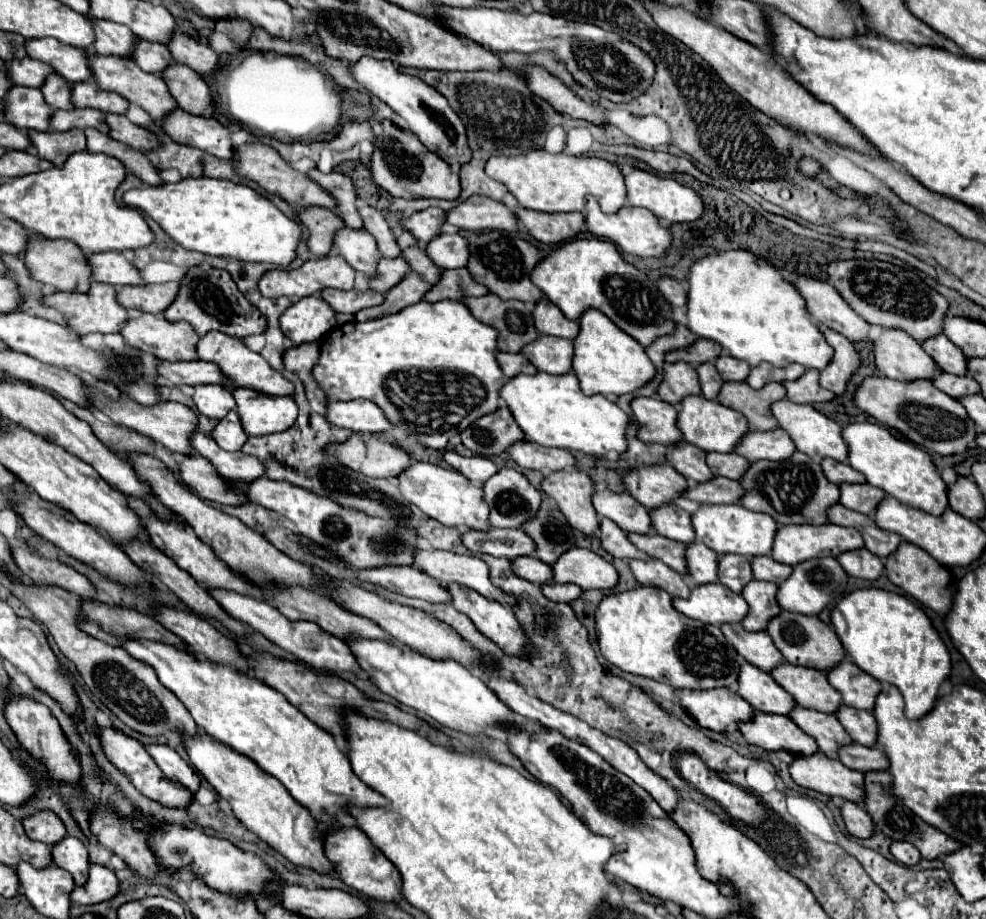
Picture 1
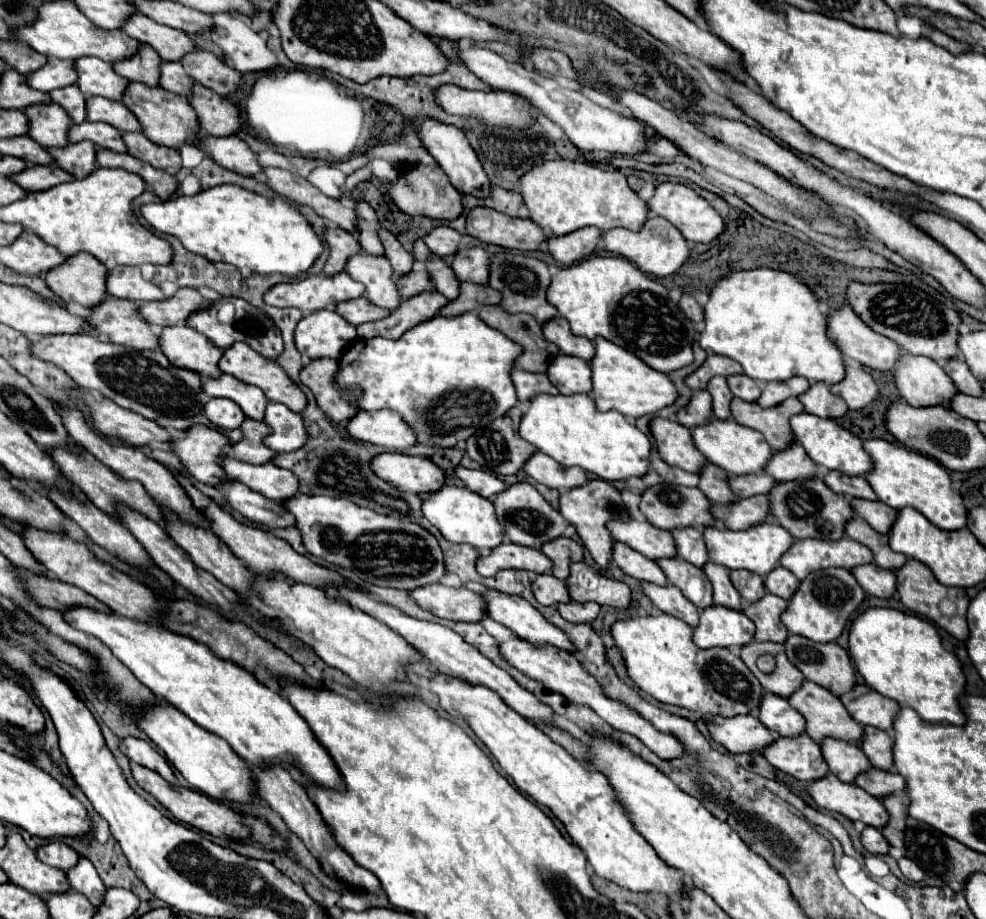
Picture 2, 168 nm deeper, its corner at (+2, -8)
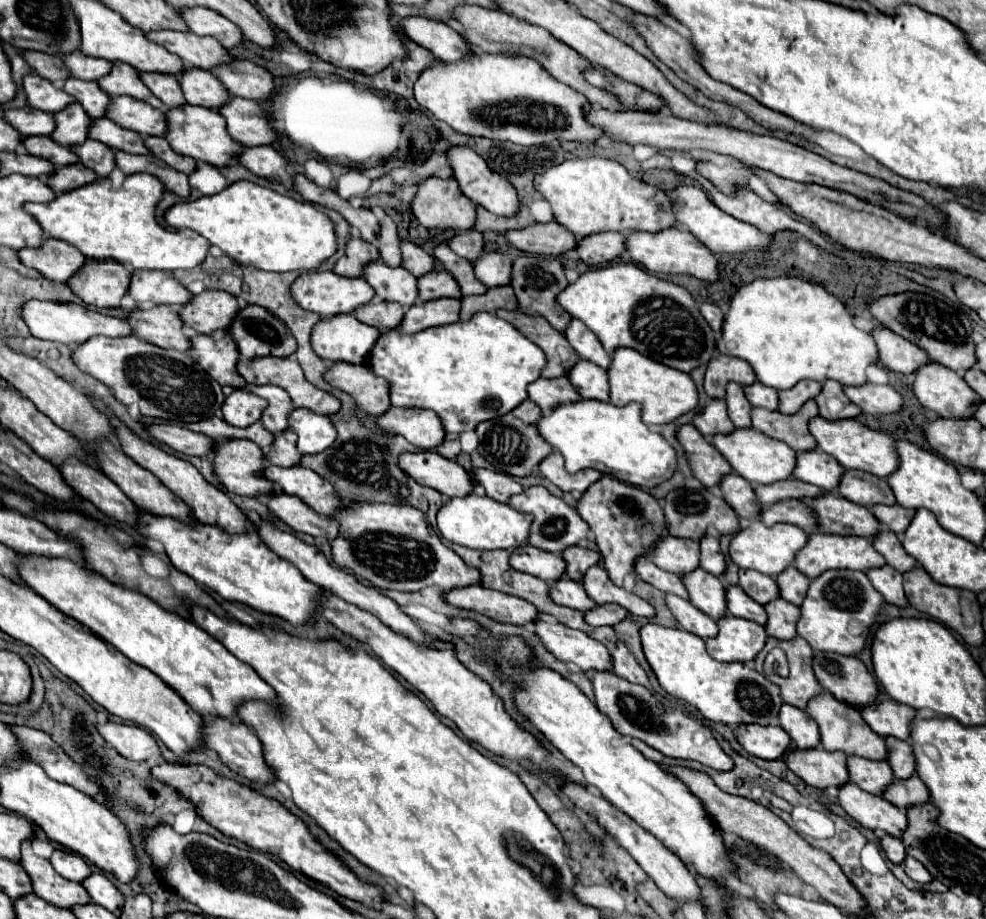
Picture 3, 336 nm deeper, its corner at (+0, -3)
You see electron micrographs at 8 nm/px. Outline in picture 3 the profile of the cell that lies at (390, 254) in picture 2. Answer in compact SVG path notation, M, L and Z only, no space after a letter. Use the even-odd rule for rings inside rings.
M403 241L401 251L403 251L403 267L409 273L413 273L417 279L435 271L435 257L425 253L421 247L417 247L409 241Z

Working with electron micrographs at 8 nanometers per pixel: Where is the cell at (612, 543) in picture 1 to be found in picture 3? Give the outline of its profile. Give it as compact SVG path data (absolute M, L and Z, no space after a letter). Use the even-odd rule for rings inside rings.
M641 557L641 559L635 563L635 573L637 573L645 583L657 587L657 589L663 591L663 593L675 593L675 595L679 595L679 597L683 597L683 599L689 599L683 581L681 581L677 575L659 569L659 567L657 567L655 563L651 563L647 557Z

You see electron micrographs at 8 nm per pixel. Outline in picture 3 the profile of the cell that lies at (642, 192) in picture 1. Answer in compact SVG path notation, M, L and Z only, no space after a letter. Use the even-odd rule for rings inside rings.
M683 185L677 189L677 193L679 193L679 199L673 201L673 207L677 211L677 221L683 223L713 253L735 255L735 253L767 249L771 245L771 235L765 235L757 227L743 223L743 221L727 215L725 211L721 211L717 205L713 205L713 201L707 197L707 193L701 187Z

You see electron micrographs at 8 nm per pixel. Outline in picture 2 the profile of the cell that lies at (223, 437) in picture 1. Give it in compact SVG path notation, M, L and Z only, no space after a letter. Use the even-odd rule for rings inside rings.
M245 418L245 422L241 424L241 440L239 442L233 442L231 444L231 458L235 460L241 460L241 462L249 462L249 464L265 464L269 462L275 452L269 450L265 444L263 444L263 436L267 434L267 426L263 422L257 422L257 420L251 420L251 418Z

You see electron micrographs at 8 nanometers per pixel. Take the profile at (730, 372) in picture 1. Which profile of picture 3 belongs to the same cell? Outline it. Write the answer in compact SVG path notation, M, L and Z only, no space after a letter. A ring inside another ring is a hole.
M753 383L753 385L745 387L743 391L745 391L745 397L749 399L749 403L753 407L763 407L763 409L777 411L777 407L779 407L779 395L777 395L775 389L765 387L763 383Z

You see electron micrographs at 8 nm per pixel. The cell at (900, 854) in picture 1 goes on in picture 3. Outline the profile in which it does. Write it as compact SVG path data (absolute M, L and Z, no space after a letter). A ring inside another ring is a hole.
M907 857L903 861L903 867L905 867L905 873L909 875L909 879L913 879L917 883L929 883L929 881L933 881L931 873L919 861L915 861L913 857Z

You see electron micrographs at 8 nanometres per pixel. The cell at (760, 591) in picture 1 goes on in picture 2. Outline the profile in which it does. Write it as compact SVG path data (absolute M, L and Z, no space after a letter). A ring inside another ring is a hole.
M769 592L761 600L743 608L743 614L747 614L757 626L755 632L757 642L783 642L787 638L787 630L779 620L785 608L787 602Z

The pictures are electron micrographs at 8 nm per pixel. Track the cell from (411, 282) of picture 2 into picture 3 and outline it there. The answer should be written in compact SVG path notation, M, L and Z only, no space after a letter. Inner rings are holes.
M433 271L419 279L419 303L441 299L441 297L453 297L461 299L461 289L455 277L451 277L447 271Z

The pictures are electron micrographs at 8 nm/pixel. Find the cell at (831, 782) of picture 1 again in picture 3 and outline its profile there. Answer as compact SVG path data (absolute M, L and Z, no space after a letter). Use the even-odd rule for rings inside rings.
M845 783L839 787L839 805L863 827L873 831L881 829L891 837L901 837L907 827L907 815L903 809L883 797L859 789L855 783Z

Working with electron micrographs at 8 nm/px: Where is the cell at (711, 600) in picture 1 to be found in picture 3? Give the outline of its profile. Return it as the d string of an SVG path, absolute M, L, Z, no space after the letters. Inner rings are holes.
M727 615L719 619L717 625L719 635L707 639L705 645L709 655L723 663L749 663L759 655L767 641L767 631L755 621Z

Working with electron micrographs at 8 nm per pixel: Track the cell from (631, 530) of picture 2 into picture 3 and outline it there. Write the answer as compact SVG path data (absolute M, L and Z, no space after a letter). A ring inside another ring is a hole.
M667 535L651 547L649 559L663 571L683 577L699 567L699 543Z

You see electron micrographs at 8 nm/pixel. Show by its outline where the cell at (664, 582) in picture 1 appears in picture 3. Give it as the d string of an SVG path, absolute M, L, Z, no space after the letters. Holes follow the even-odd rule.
M667 595L667 605L671 609L671 613L675 615L675 619L679 621L679 625L689 631L699 635L701 639L711 639L715 637L715 633L719 633L717 623L707 617L703 611L699 611L695 605L691 605L689 601L677 597L677 595Z

